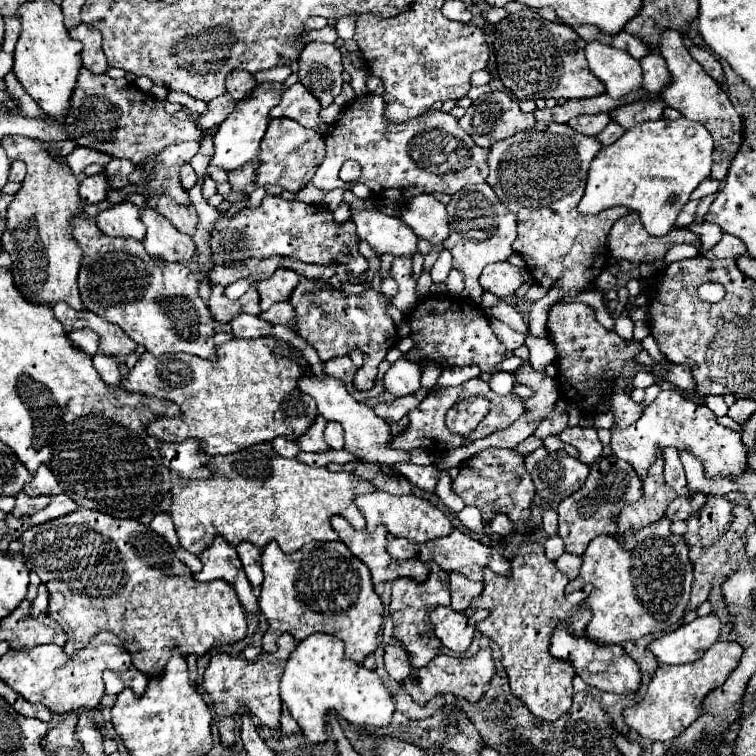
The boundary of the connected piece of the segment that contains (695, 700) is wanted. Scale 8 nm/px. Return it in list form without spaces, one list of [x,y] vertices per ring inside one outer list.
[[[716,641],[698,661],[686,665],[660,665],[650,681],[646,697],[638,705],[624,709],[626,725],[640,733],[644,739],[670,743],[700,717],[704,711],[706,695],[724,685],[728,675],[738,665],[742,653],[744,649],[738,643]]]

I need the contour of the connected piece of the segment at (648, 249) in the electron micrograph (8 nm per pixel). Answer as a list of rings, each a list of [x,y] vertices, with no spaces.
[[[628,213],[618,219],[610,231],[608,247],[614,259],[626,259],[632,263],[652,263],[664,259],[668,249],[678,243],[698,243],[700,239],[688,229],[672,229],[666,237],[650,237],[642,227],[638,215]]]

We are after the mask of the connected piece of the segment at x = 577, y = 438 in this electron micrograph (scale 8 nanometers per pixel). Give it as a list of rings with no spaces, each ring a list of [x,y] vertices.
[[[574,427],[574,429],[566,429],[562,435],[558,435],[564,443],[574,445],[580,451],[580,461],[590,465],[596,463],[600,453],[602,453],[602,443],[596,435],[594,427]]]

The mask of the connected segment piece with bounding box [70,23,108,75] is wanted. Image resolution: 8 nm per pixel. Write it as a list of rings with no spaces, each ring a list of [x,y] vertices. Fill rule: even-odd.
[[[82,23],[82,25],[78,25],[78,27],[74,27],[70,31],[70,37],[84,43],[84,51],[82,51],[84,67],[90,69],[96,75],[106,73],[108,61],[106,61],[106,55],[102,51],[102,35],[100,35],[100,31]]]

